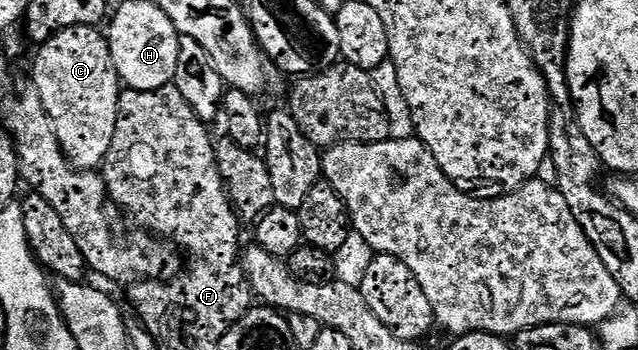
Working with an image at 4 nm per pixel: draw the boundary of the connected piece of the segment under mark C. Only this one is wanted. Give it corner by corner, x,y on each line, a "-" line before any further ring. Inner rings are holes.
98,27
64,28
37,48
38,56
34,59
32,82
39,89
44,109
56,125
56,137
59,138
63,154
72,153
69,161
78,169
101,168
108,145
112,145
112,133
116,133
120,80
112,61
110,40
100,32

